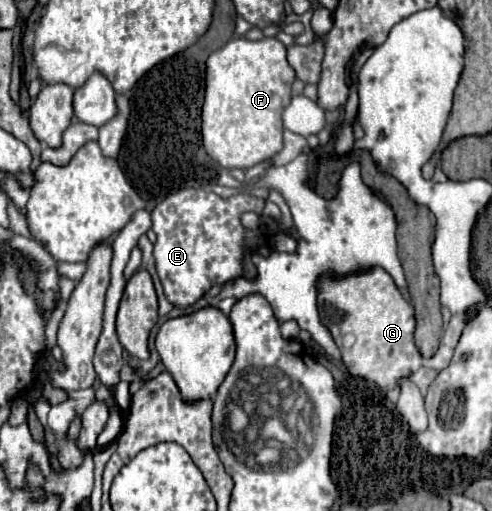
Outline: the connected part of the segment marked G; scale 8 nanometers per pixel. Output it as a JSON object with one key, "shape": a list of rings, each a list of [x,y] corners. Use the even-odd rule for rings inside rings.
{"shape":[[[375,267],[375,271],[365,271],[359,275],[349,275],[347,279],[323,277],[319,283],[319,313],[323,323],[333,333],[337,347],[341,349],[341,359],[347,371],[355,377],[363,377],[367,381],[377,383],[381,389],[395,389],[403,377],[415,373],[425,361],[413,343],[413,307],[401,297],[393,279],[381,267]]]}

